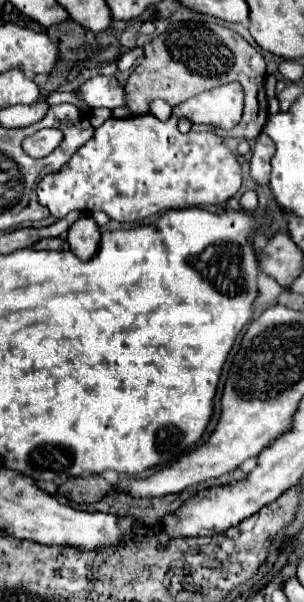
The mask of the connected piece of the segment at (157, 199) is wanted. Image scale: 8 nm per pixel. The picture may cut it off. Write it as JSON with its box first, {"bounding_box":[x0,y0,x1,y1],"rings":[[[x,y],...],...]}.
{"bounding_box":[38,82,242,224],"rings":[[[232,82],[210,92],[198,94],[182,106],[176,106],[168,122],[160,122],[152,114],[132,116],[132,118],[112,118],[106,120],[100,128],[96,128],[92,140],[84,144],[56,174],[48,174],[38,184],[38,200],[42,206],[50,210],[54,218],[64,218],[72,210],[80,212],[106,212],[112,220],[136,224],[154,216],[162,210],[176,210],[176,208],[190,208],[190,206],[210,206],[210,204],[224,204],[228,202],[242,184],[242,170],[236,156],[222,144],[222,140],[212,132],[188,132],[180,134],[176,124],[182,118],[190,120],[206,120],[212,110],[228,110],[228,118],[234,118],[234,110],[240,106],[242,118],[242,84]]]}

